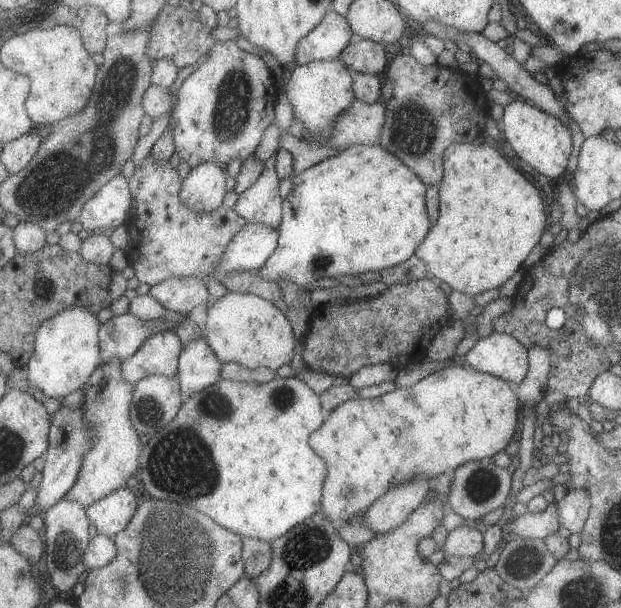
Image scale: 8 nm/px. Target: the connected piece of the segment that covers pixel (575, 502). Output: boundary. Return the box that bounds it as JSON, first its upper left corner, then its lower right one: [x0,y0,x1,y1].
[557,488,591,533]

